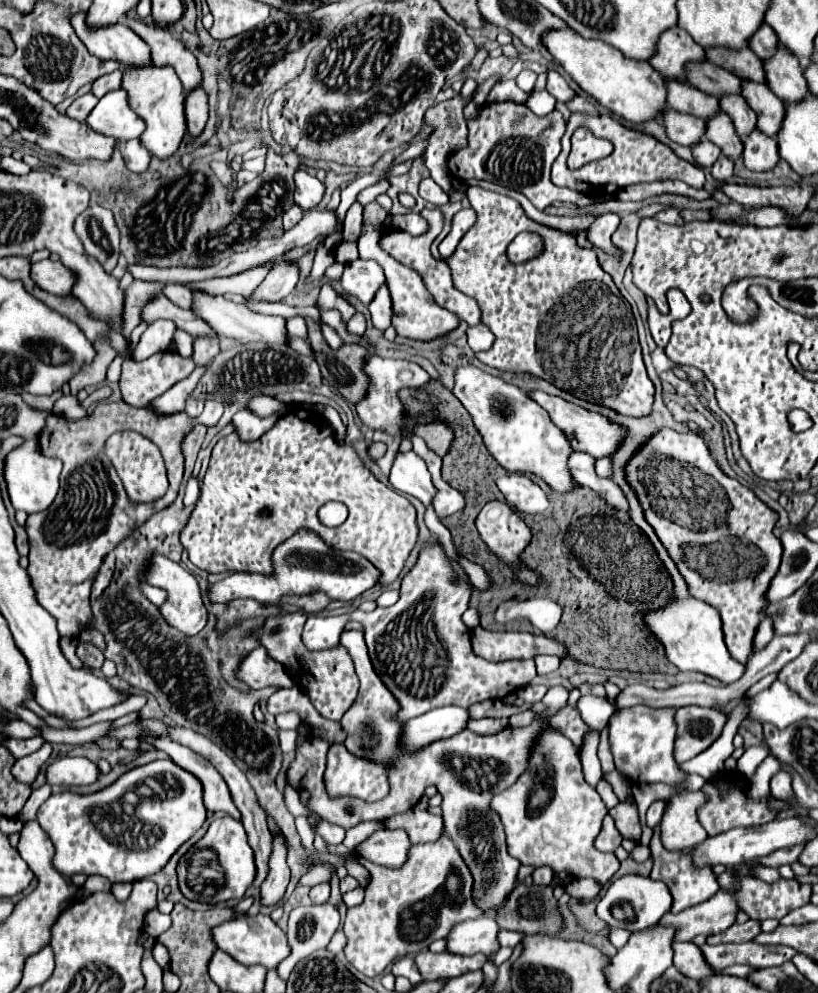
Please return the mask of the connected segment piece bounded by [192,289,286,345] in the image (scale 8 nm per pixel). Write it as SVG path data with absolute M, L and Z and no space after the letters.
M192 289L194 293L194 305L192 311L202 317L202 321L206 321L216 333L224 333L224 337L232 337L238 339L242 343L250 343L250 341L266 341L266 343L286 343L286 329L284 329L284 317L274 317L274 315L260 315L260 313L252 313L246 305L242 303L232 303L224 297L214 297L208 295L204 291Z

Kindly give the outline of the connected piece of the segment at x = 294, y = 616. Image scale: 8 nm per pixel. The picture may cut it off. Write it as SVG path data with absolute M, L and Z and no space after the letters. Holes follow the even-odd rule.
M300 609L296 613L286 613L286 615L278 615L278 617L268 617L264 621L264 625L256 631L258 643L266 649L268 657L278 661L284 669L290 671L290 675L294 677L294 681L308 693L312 705L316 707L316 711L330 719L330 721L340 721L342 715L348 711L348 707L354 703L356 693L358 693L358 677L354 673L354 665L350 661L350 655L346 653L344 645L336 645L332 649L324 649L324 651L308 651L302 643L302 627L308 619L308 611ZM300 671L312 675L316 681L300 681L296 677L300 677Z

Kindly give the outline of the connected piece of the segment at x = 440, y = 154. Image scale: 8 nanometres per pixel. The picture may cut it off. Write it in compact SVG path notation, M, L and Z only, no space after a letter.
M456 95L450 101L442 101L434 107L430 107L424 115L424 121L430 127L428 147L426 147L426 153L424 153L426 167L430 169L432 179L438 181L438 185L444 189L446 195L450 195L450 187L452 187L450 171L448 171L448 159L452 157L452 153L456 153L456 151L460 151L467 146L468 127L464 118L464 105L466 105L466 101L460 95Z

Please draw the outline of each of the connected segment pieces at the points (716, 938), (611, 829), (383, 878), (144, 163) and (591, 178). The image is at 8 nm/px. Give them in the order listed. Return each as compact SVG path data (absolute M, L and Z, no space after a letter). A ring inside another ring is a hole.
M750 919L746 923L734 923L730 929L718 933L718 935L710 935L708 937L708 945L718 945L718 943L744 943L744 941L752 941L756 935L760 933L760 923Z
M610 815L604 817L604 823L602 823L602 831L598 833L596 841L594 841L594 847L598 851L614 851L618 845L622 843L622 835L618 833L616 825L614 825L614 819Z
M446 835L434 843L414 845L406 863L398 869L358 859L353 850L342 843L329 848L328 853L318 854L322 861L334 866L343 864L343 856L353 856L372 875L366 887L364 903L348 909L342 927L348 937L344 955L350 965L354 965L366 977L380 975L396 957L414 955L422 949L428 949L432 941L444 939L452 925L482 915L472 901L472 875L458 849Z
M130 139L122 145L122 157L126 161L126 167L134 173L142 173L150 165L150 151L140 143L140 139Z
M572 113L570 115L568 125L566 125L566 133L562 137L562 153L558 155L558 159L552 165L552 183L554 185L567 187L591 196L591 190L615 194L626 185L632 185L632 183L664 181L664 179L680 179L680 181L684 181L684 183L697 189L703 188L706 182L704 171L698 165L690 165L688 161L680 159L668 145L660 143L658 139L654 139L648 133L628 129L622 123L614 121L610 115L586 115L586 113ZM584 123L590 127L590 131L597 137L610 139L614 143L614 151L606 157L606 161L600 159L600 161L592 161L588 165L582 165L578 169L570 169L566 165L568 155L570 155L570 137L572 137L574 129L584 125ZM670 161L678 161L678 173L674 173L674 165L670 165Z

